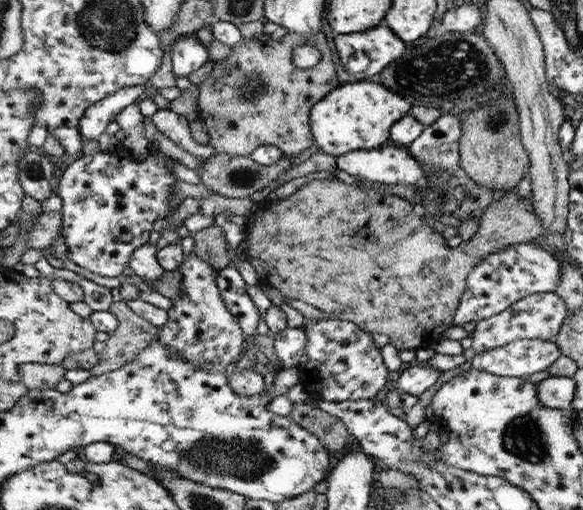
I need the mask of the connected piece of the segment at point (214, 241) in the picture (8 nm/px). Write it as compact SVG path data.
M215 224L194 232L193 239L195 240L193 252L211 264L215 271L219 272L232 265L227 256L228 242L225 240L225 232L220 226Z

